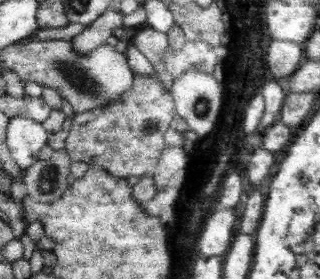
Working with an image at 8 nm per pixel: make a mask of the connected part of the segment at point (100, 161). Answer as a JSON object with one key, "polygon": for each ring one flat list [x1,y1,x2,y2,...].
{"polygon":[[133,72,133,88,123,102,74,115,65,149,72,161,104,168,114,177,152,177,167,146,164,136,175,114,172,93,162,85,157,74,141,76]]}

